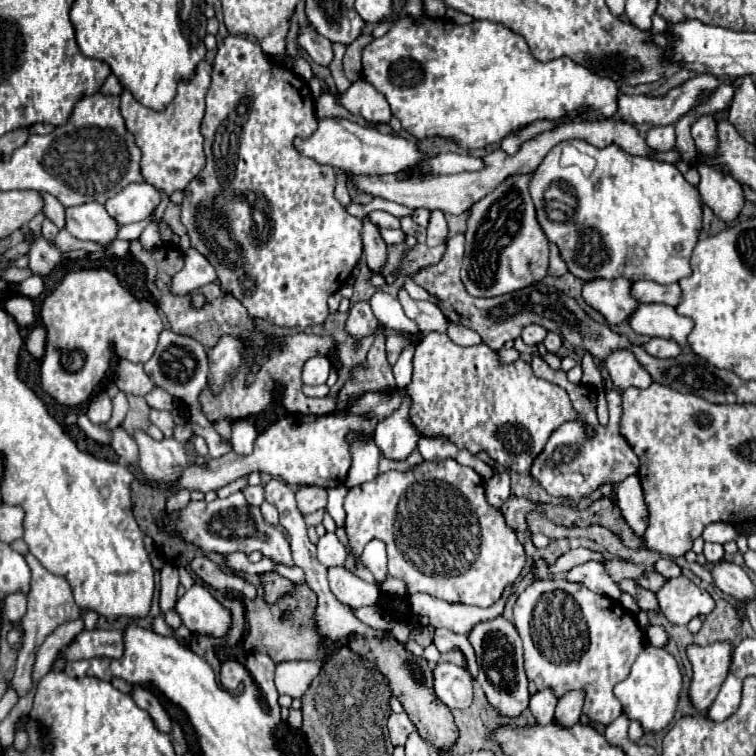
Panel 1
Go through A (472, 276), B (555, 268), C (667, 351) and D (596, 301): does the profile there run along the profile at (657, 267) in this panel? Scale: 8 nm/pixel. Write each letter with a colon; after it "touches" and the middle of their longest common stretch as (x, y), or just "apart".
A: touches (535, 211)
B: touches (560, 255)
C: apart
D: touches (610, 279)

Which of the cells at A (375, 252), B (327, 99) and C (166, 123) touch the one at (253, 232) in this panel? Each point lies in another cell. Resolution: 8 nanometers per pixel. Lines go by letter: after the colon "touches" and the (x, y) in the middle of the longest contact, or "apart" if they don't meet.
A: touches (361, 240)
B: touches (315, 110)
C: touches (200, 131)

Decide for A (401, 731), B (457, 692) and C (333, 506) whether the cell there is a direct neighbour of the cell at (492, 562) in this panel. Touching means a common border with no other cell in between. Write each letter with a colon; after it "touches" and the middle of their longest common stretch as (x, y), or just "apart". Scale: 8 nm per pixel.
A: apart
B: apart
C: touches (344, 508)

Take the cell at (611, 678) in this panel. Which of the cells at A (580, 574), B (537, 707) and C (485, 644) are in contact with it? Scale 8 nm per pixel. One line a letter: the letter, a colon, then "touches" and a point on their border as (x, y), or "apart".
A: touches (590, 589)
B: touches (546, 688)
C: touches (523, 657)

